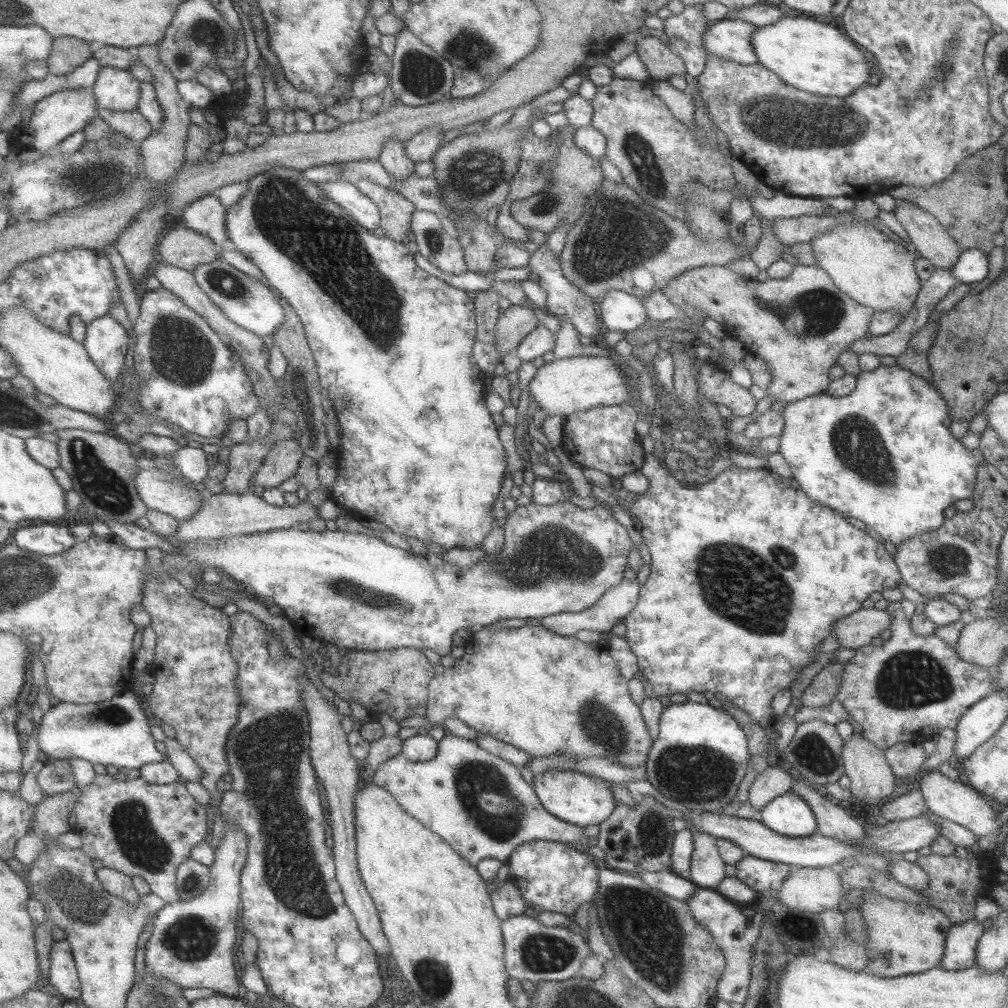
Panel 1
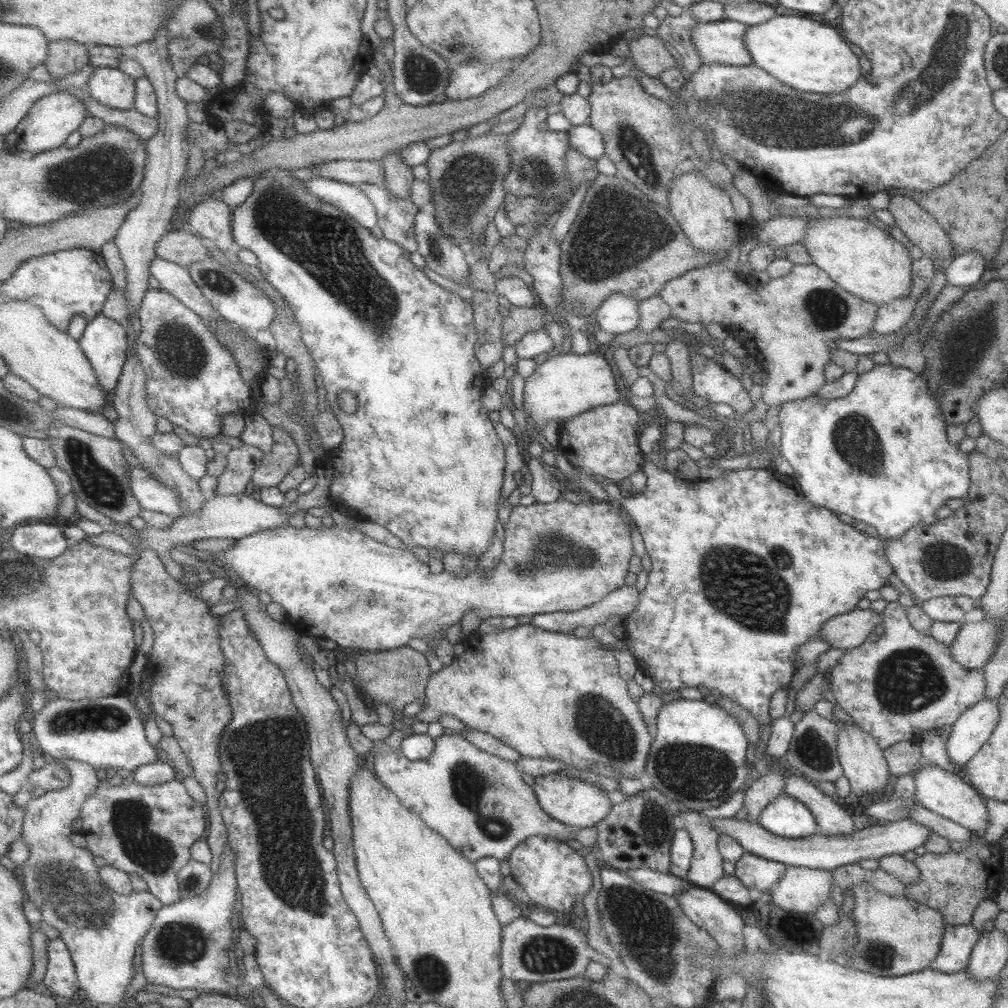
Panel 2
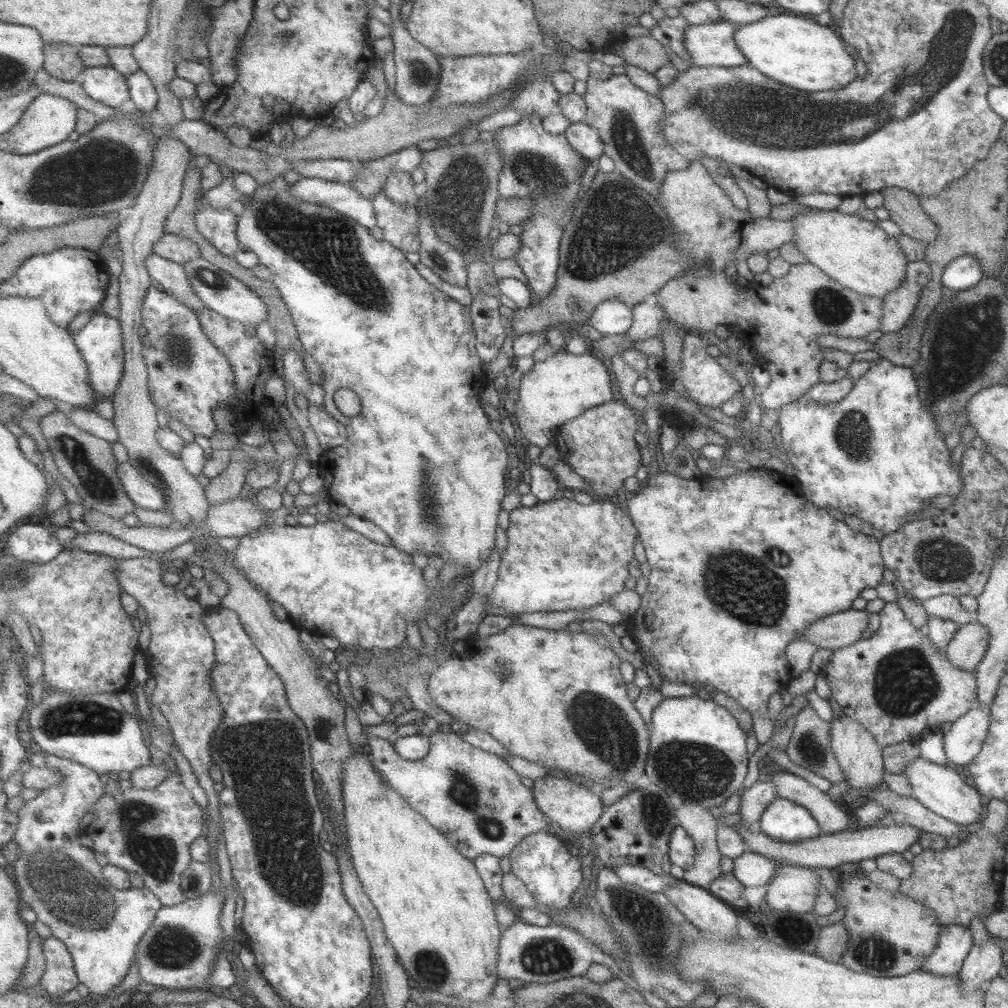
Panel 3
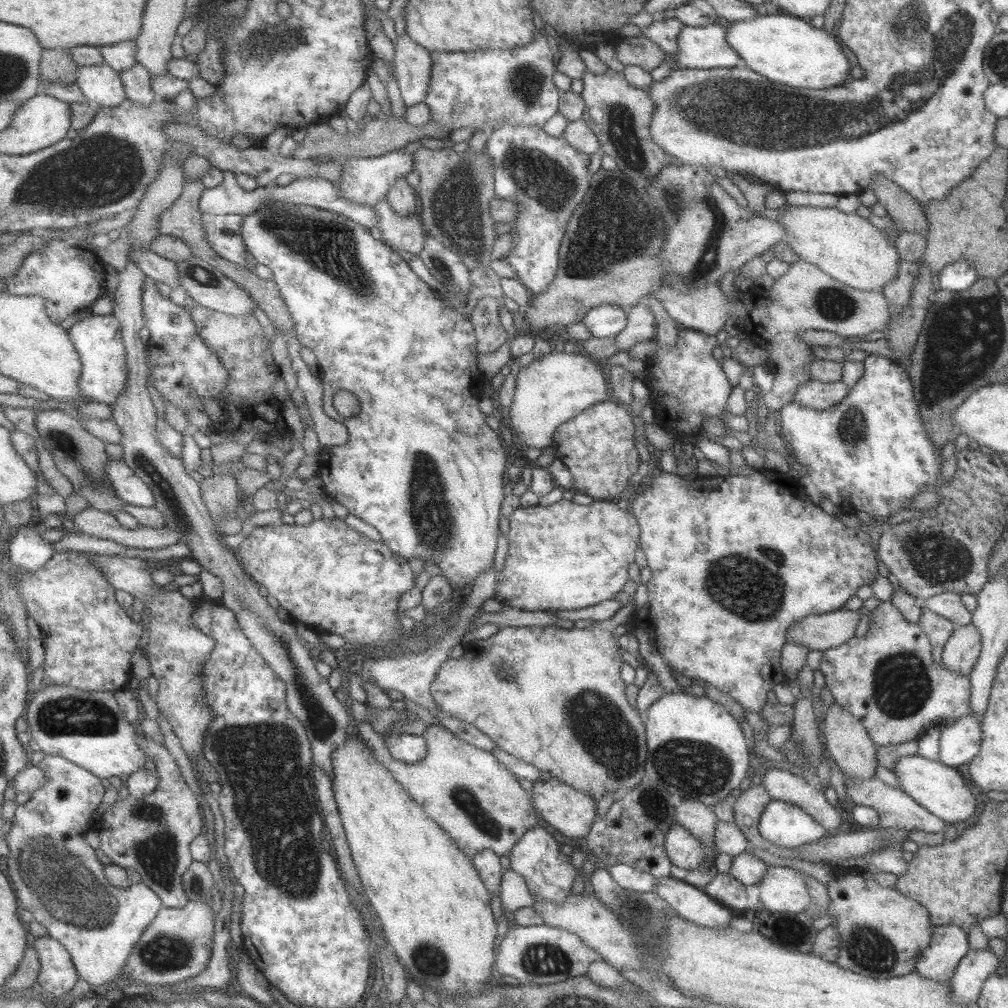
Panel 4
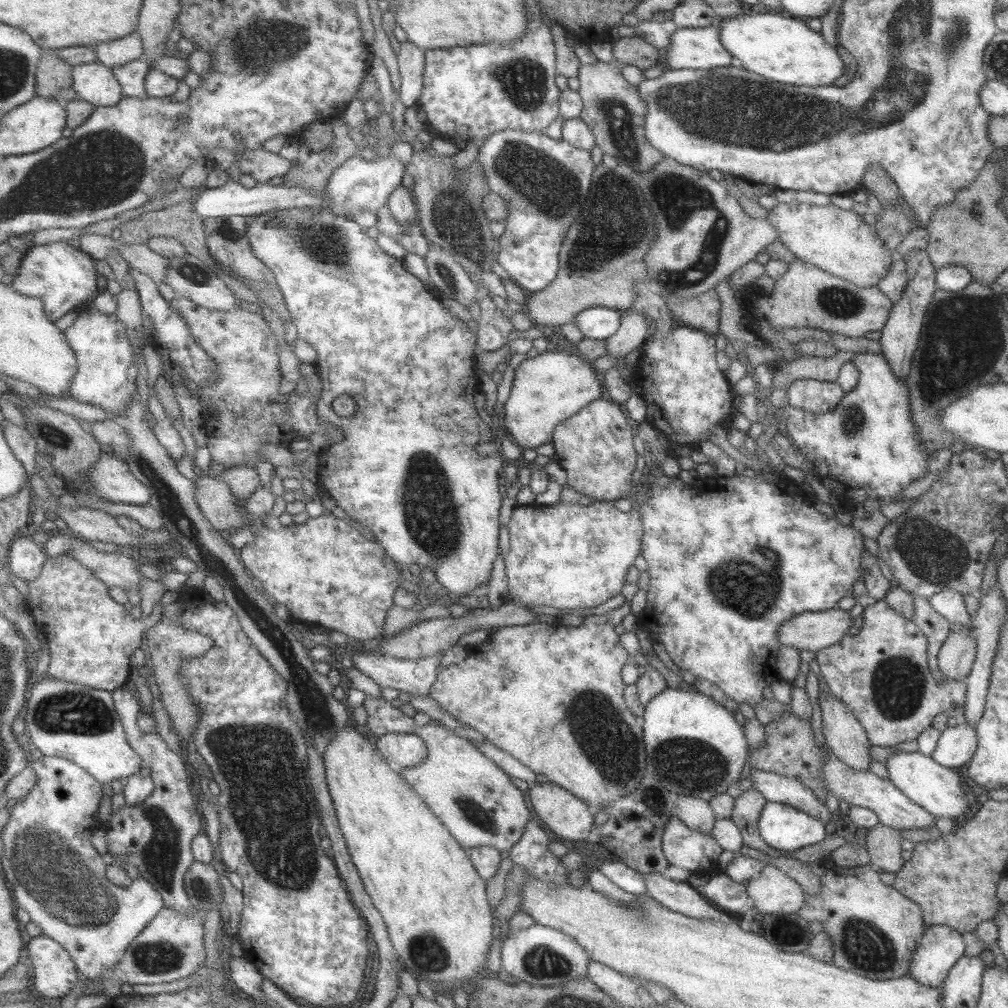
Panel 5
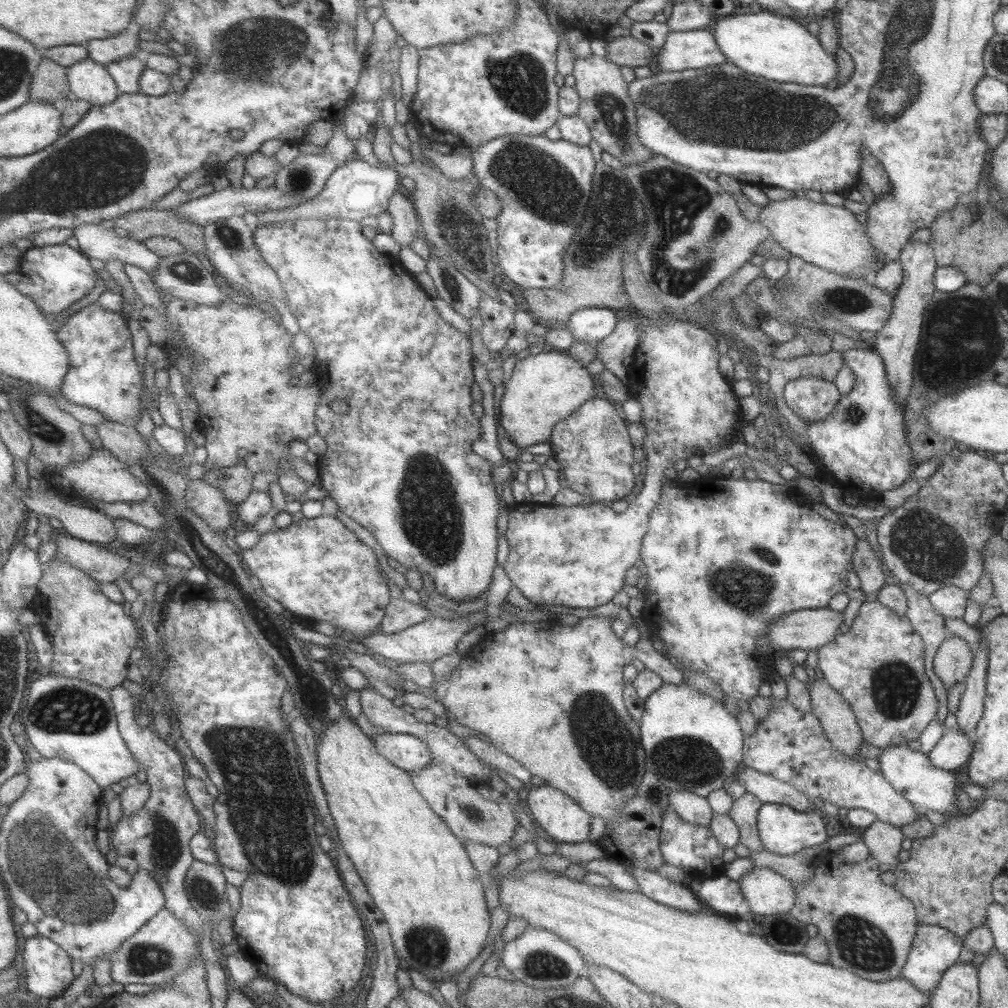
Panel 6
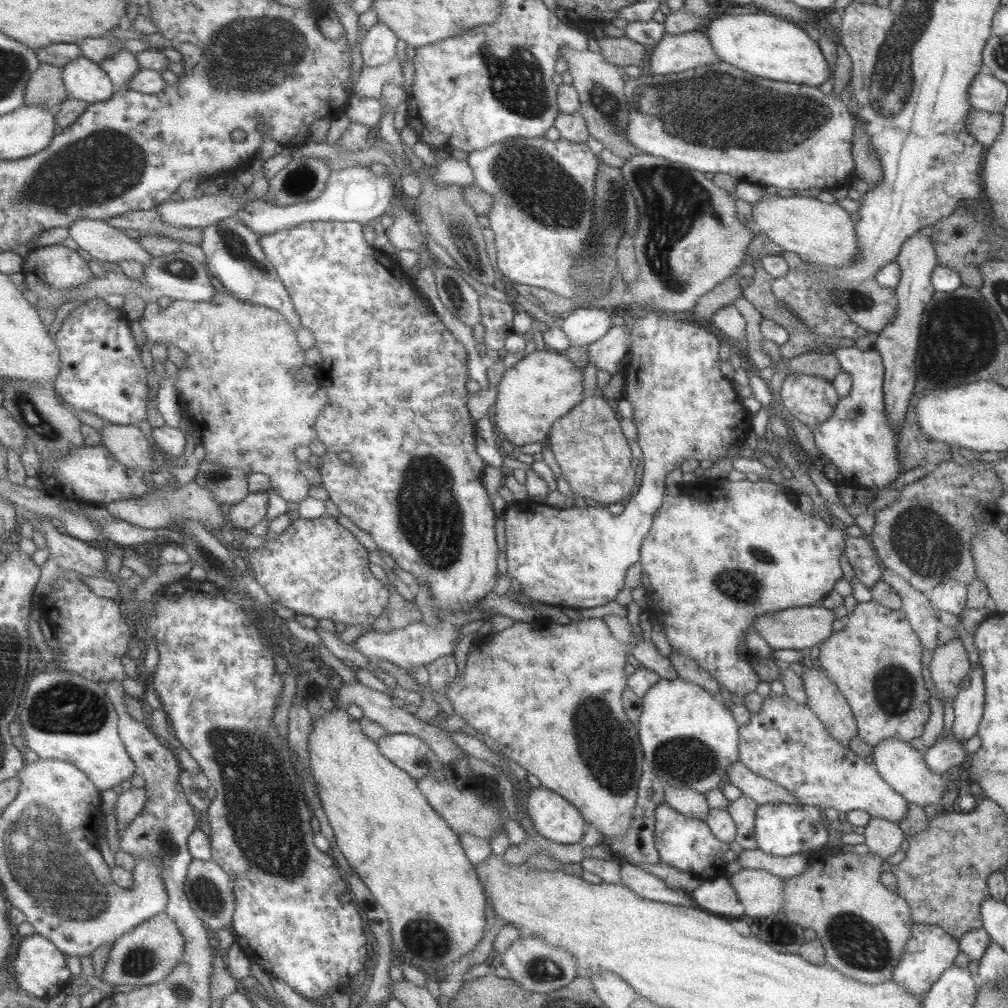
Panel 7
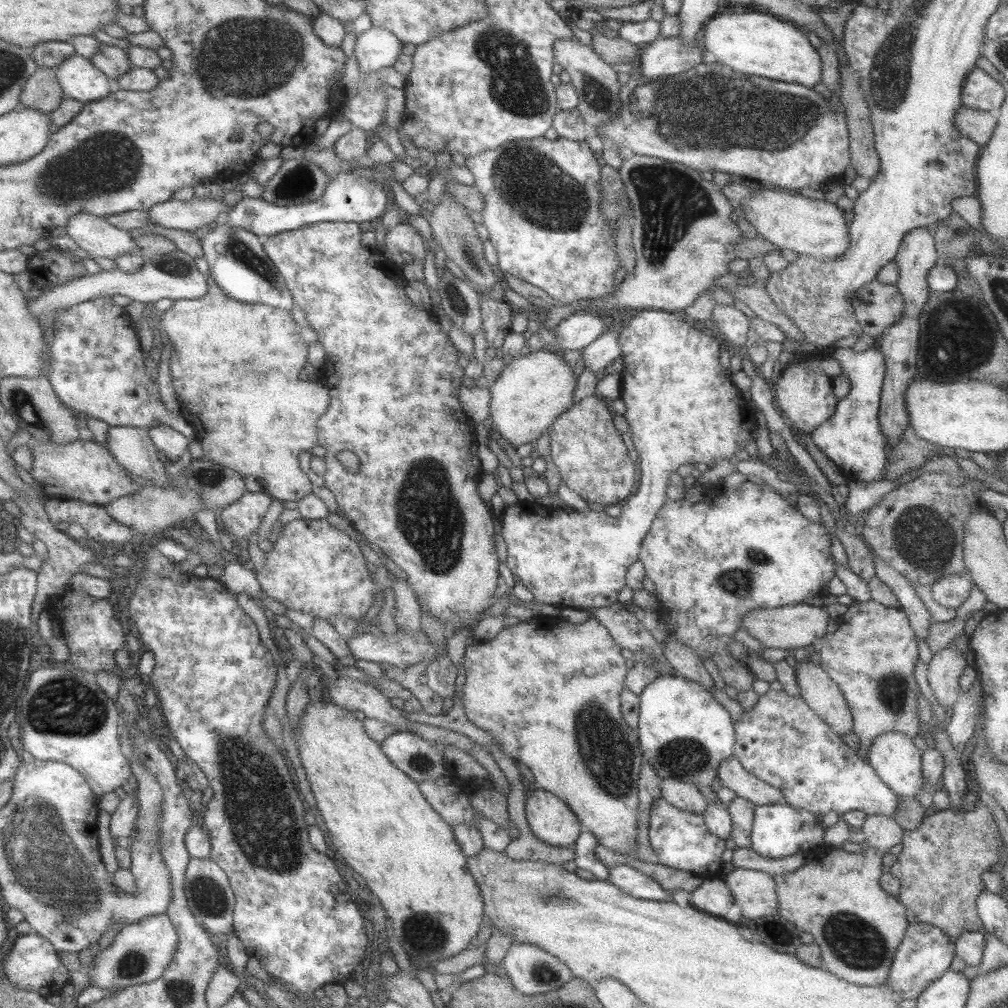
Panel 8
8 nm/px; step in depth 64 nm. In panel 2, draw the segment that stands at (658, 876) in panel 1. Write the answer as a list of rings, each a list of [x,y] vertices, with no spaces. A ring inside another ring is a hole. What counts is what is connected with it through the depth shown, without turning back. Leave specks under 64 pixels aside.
[[[629,868],[629,870],[621,870],[629,878],[644,885],[647,890],[672,896],[679,894],[683,890],[687,890],[690,882],[683,880],[671,873],[663,874],[648,868]]]

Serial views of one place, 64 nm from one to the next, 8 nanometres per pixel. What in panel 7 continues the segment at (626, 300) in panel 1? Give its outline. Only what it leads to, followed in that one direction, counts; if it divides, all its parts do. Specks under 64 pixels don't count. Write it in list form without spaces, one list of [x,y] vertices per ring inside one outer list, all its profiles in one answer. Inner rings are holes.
[[[596,307],[573,310],[562,322],[562,330],[567,335],[572,348],[591,345],[617,321],[615,312]]]

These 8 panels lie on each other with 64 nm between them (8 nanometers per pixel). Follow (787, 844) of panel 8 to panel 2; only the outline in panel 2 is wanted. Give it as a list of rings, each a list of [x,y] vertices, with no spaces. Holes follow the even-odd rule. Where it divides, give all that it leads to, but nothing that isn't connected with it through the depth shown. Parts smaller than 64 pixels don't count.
[[[783,794],[763,808],[758,824],[785,839],[803,839],[817,834],[817,824],[809,809],[799,800]]]

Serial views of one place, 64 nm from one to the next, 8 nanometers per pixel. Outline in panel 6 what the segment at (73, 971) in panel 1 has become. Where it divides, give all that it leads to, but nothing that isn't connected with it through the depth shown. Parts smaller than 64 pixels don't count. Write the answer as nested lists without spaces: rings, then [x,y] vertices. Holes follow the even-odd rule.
[[[37,934],[26,938],[22,954],[26,971],[24,985],[29,991],[41,997],[43,1002],[61,996],[77,978],[73,972],[74,958],[49,937]]]

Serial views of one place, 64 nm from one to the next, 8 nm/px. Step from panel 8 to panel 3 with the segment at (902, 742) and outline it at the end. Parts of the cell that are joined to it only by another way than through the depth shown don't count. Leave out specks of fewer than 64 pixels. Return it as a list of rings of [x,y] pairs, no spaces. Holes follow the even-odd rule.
[[[917,758],[906,765],[901,773],[907,778],[911,788],[911,796],[927,810],[933,811],[935,814],[962,827],[967,826],[967,824],[975,826],[981,821],[981,814],[983,814],[981,804],[984,800],[979,800],[979,798],[983,798],[983,796],[980,796],[976,788],[971,788],[963,782],[957,772],[949,770],[946,766]]]

